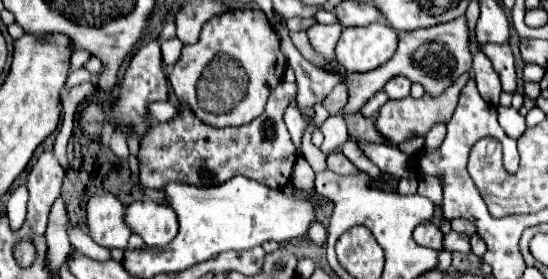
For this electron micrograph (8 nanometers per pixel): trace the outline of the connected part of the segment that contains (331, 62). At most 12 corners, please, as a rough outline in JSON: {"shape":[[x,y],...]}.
{"shape":[[315,24],[307,30],[309,44],[327,62],[323,68],[337,74],[335,42],[341,24]]}

